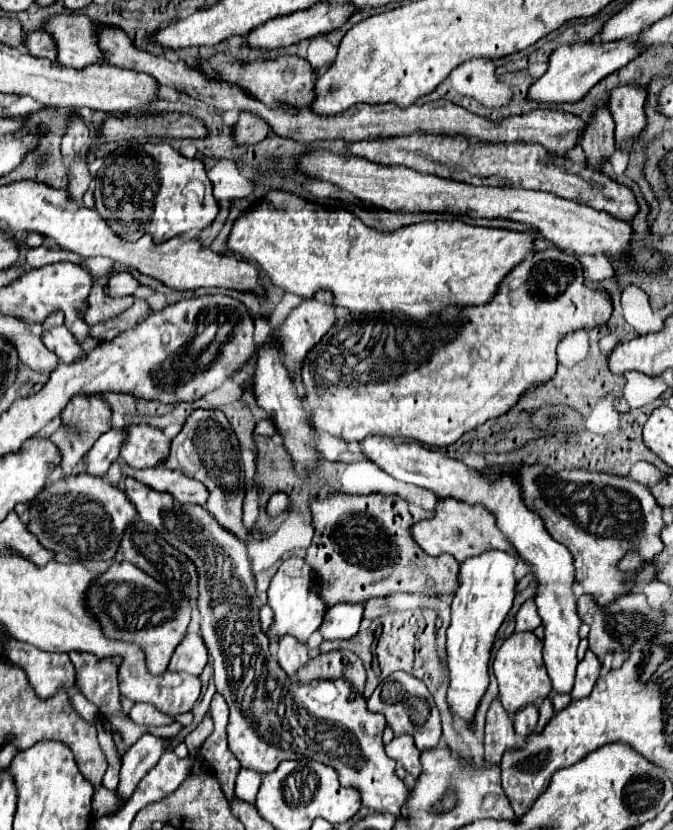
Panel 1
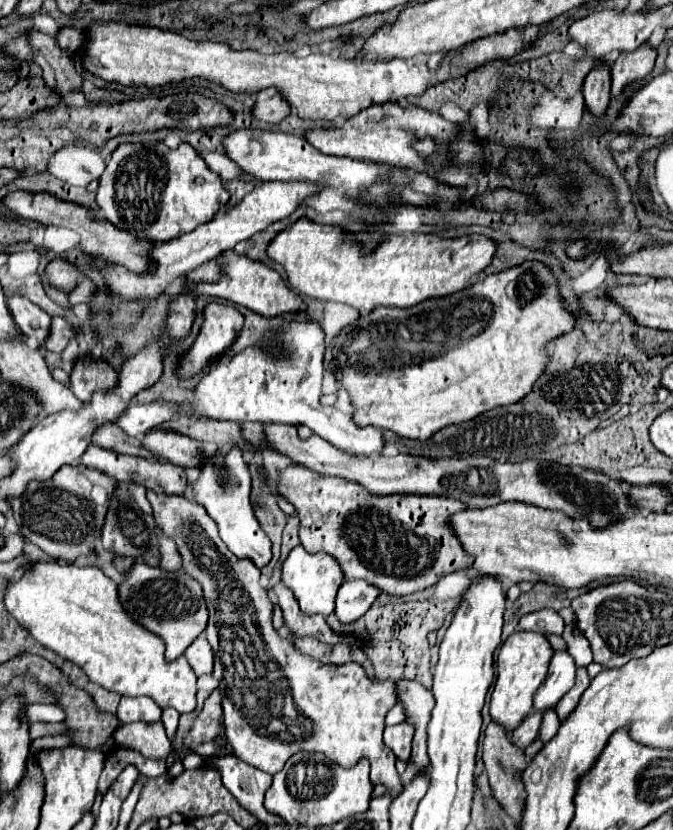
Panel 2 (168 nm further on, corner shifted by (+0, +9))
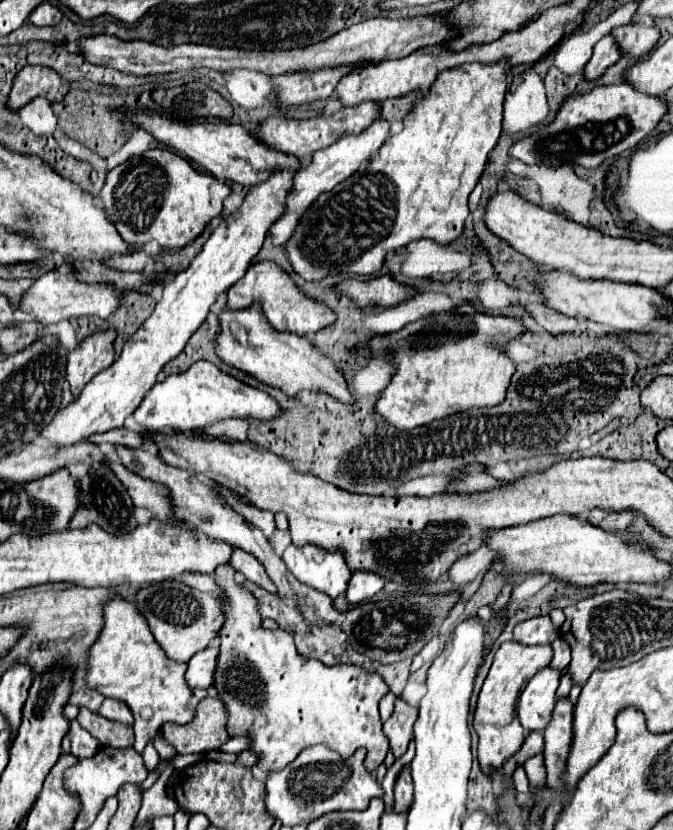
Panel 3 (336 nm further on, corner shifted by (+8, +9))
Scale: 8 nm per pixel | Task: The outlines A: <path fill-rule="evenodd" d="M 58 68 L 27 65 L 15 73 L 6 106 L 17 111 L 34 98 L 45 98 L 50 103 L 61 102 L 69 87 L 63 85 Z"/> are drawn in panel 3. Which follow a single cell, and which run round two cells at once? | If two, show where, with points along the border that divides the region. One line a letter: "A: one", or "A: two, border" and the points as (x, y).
A: one

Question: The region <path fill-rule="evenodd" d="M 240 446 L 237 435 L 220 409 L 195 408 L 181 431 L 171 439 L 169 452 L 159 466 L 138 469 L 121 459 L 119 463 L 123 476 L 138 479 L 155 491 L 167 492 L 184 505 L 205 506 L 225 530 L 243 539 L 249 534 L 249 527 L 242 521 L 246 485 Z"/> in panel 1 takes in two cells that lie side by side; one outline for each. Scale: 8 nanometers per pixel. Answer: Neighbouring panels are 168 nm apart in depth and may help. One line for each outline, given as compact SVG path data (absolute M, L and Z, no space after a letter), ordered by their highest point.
M195 408L187 417L181 431L171 439L169 452L167 452L164 460L161 460L159 466L180 471L183 475L204 483L204 486L210 491L205 509L218 520L218 523L224 526L225 530L235 533L238 538L243 539L249 534L249 527L242 521L242 502L246 493L246 485L244 485L244 465L242 465L240 458L240 446L237 435L228 423L226 415L220 409Z
M121 459L119 463L123 476L138 479L138 482L146 484L155 491L167 492L184 505L205 506L207 503L210 491L207 490L204 483L189 478L180 471L160 466L133 468Z

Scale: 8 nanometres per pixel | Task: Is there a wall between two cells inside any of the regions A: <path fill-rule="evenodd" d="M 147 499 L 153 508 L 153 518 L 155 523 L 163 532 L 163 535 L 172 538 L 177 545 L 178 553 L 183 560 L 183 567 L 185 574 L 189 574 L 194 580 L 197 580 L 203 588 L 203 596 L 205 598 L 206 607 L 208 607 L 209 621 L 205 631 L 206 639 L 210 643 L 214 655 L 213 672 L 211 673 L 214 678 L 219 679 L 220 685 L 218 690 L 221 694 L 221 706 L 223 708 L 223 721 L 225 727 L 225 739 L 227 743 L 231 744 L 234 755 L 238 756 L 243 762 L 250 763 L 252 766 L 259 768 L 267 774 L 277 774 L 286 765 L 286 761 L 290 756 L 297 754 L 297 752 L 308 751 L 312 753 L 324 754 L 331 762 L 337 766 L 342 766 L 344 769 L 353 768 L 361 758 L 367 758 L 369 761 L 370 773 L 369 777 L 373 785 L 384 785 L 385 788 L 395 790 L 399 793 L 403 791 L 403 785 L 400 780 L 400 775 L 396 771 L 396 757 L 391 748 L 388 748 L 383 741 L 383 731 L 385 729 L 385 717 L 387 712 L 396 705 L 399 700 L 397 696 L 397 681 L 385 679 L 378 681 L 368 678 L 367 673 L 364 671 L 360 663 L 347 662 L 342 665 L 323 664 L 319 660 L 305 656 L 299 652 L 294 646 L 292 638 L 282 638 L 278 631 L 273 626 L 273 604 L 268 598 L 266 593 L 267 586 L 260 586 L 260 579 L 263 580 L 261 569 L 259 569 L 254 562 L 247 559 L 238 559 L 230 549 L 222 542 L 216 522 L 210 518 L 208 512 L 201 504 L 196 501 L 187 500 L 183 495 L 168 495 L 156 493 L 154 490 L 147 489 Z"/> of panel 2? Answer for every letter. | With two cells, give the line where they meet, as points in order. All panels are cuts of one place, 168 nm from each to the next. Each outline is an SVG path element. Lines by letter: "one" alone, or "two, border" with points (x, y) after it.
A: one

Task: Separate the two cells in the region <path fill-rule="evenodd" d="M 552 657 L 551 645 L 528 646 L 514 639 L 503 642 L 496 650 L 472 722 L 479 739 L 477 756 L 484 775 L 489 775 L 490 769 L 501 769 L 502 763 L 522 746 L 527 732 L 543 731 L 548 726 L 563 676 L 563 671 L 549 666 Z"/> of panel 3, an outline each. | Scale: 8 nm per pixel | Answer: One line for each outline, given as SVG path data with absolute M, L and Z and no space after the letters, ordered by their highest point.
M514 639L503 642L496 650L494 662L479 693L472 722L479 739L477 756L484 775L489 775L490 769L501 769L502 763L522 746L526 733L518 717L518 697L536 672L550 664L552 657L551 645L528 646Z
M542 667L526 683L518 697L517 711L525 733L543 731L550 722L557 701L557 690L563 671Z

